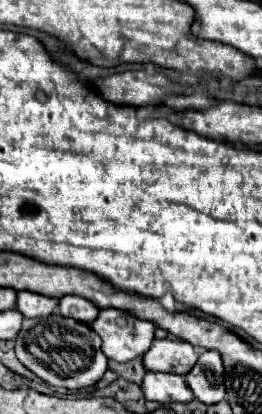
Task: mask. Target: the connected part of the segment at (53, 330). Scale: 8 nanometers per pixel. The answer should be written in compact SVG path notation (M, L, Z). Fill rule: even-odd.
M52 314L46 318L24 318L16 336L16 358L38 378L56 388L88 388L94 386L108 370L108 358L100 350L98 334L76 320Z

